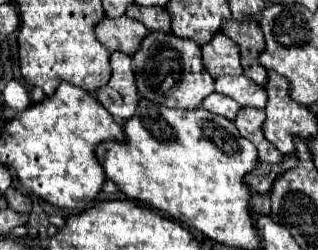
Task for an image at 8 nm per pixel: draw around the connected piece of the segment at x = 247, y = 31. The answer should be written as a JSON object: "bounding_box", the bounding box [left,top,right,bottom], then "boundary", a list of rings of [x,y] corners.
{"bounding_box":[222,17,266,87],"boundary":[[[246,17],[244,21],[226,21],[222,25],[222,33],[228,35],[240,47],[244,75],[264,87],[266,69],[258,63],[258,51],[264,49],[264,35],[256,19]]]}

